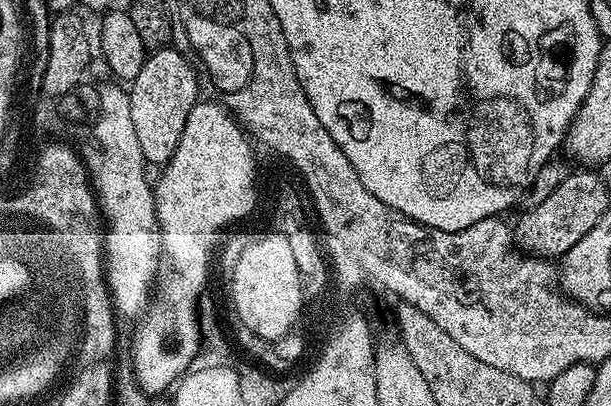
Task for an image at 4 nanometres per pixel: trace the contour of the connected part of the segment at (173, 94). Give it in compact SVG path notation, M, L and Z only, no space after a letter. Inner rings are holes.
M174 48L152 50L148 53L137 80L129 83L129 112L133 112L133 128L141 143L144 162L152 162L160 168L177 152L181 132L185 132L185 120L193 112L201 98L201 78L187 55Z

